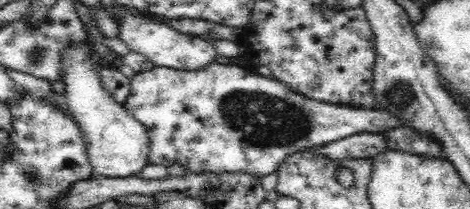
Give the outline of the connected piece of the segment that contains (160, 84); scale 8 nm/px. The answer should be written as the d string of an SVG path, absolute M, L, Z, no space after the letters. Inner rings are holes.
M211 63L204 69L196 71L182 71L175 69L168 69L165 67L153 67L151 70L144 70L143 72L135 72L130 78L129 94L125 102L123 102L123 110L127 112L135 121L139 122L144 127L147 137L149 137L149 154L147 154L147 164L161 164L167 168L172 164L179 164L189 173L203 174L203 173L229 173L239 174L245 173L247 175L257 175L258 177L273 174L278 168L282 160L299 150L322 147L323 145L338 141L342 138L361 133L386 133L387 131L397 128L407 128L403 119L391 115L387 111L369 110L366 108L354 109L351 107L332 105L326 102L319 102L311 98L293 92L289 87L279 82L274 77L265 77L258 74L254 70L245 69L239 65Z

